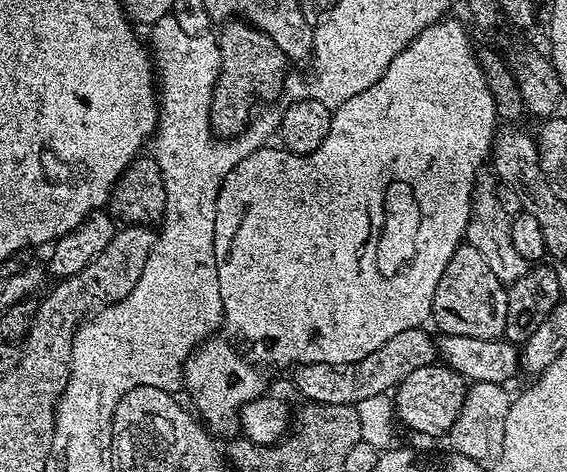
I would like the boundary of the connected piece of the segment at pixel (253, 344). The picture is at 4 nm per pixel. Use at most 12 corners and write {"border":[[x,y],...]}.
{"border":[[459,22],[220,178],[210,434],[430,320],[499,129]]}

